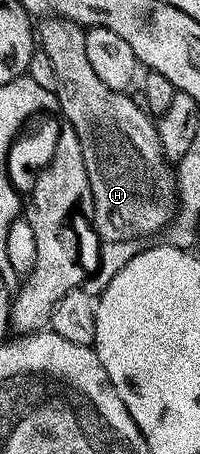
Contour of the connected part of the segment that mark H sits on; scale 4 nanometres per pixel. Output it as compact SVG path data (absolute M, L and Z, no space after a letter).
M47 16L40 21L39 24L39 48L47 54L47 58L51 60L52 69L54 70L54 78L57 83L57 108L59 112L65 115L64 123L75 130L75 134L79 138L79 146L83 146L83 166L87 166L87 182L91 186L91 198L93 199L93 215L91 223L93 231L102 241L107 240L131 240L136 241L137 236L149 236L152 232L160 233L166 227L166 224L174 218L175 209L178 205L177 197L177 177L174 169L171 167L169 160L165 157L165 150L162 147L160 135L157 133L157 125L154 117L136 99L135 101L125 92L116 92L111 90L111 86L106 86L99 74L95 74L95 70L91 66L91 61L87 59L87 44L85 42L86 29L80 24L64 20L58 16Z

